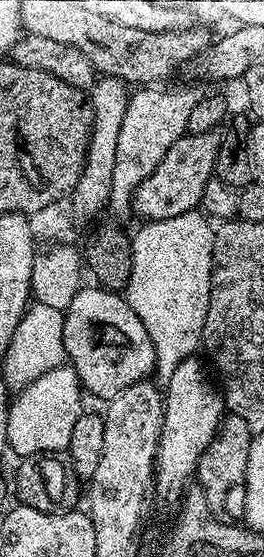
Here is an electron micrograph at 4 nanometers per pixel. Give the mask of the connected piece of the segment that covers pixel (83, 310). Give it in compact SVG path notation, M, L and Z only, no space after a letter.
M100 286L82 287L63 312L63 342L68 363L89 396L108 402L133 383L144 381L157 366L155 346L124 295Z

